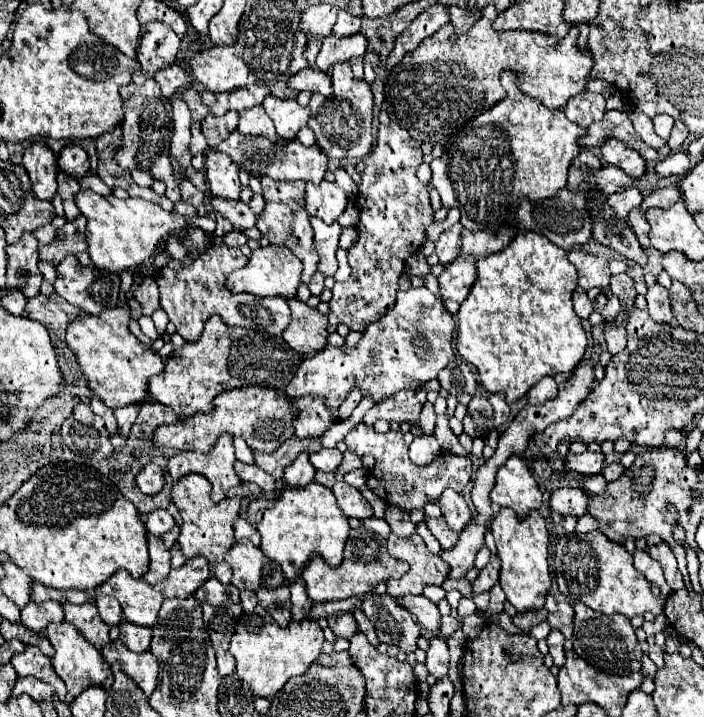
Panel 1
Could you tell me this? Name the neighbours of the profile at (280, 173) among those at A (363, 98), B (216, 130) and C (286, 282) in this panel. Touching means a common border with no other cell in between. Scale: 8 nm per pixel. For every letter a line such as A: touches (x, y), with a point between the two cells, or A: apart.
A: touches (321, 151)
B: touches (224, 139)
C: apart

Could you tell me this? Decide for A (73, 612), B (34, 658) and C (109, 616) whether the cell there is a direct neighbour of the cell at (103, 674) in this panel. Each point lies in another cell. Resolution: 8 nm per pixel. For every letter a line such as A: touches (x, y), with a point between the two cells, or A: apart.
A: touches (81, 634)
B: touches (60, 678)
C: apart

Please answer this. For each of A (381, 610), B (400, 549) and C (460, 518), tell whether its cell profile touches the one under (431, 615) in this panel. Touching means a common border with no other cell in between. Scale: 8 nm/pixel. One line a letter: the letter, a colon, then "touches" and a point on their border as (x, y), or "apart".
A: touches (410, 614)
B: touches (409, 594)
C: apart

